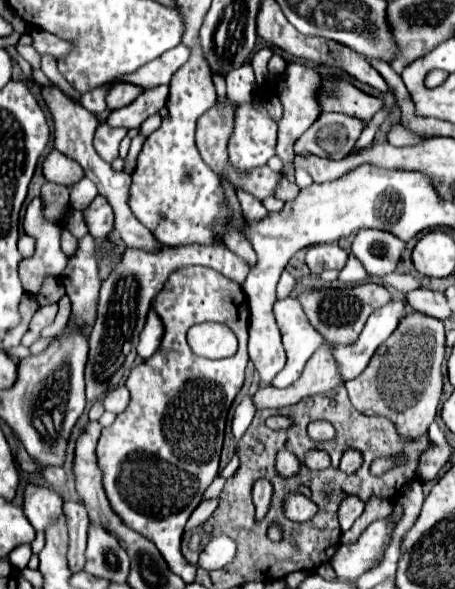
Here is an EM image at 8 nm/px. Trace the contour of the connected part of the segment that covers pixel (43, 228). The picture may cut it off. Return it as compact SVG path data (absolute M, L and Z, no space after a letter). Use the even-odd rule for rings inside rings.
M40 197L34 198L24 216L24 231L28 233L30 237L36 239L36 251L30 259L22 259L20 261L20 279L22 279L22 285L26 289L26 293L30 295L38 295L40 289L42 289L42 283L46 277L60 277L68 265L68 257L62 253L60 249L60 237L62 237L62 225L58 221L50 221L42 215L42 202Z

